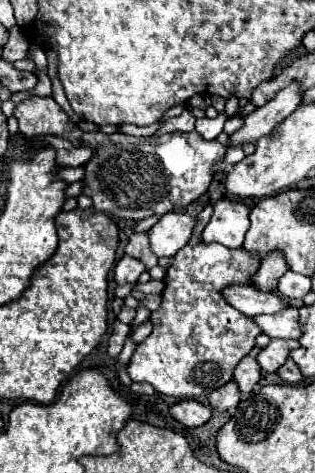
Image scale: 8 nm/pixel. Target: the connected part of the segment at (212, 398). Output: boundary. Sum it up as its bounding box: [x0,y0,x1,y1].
[208,382,240,410]

